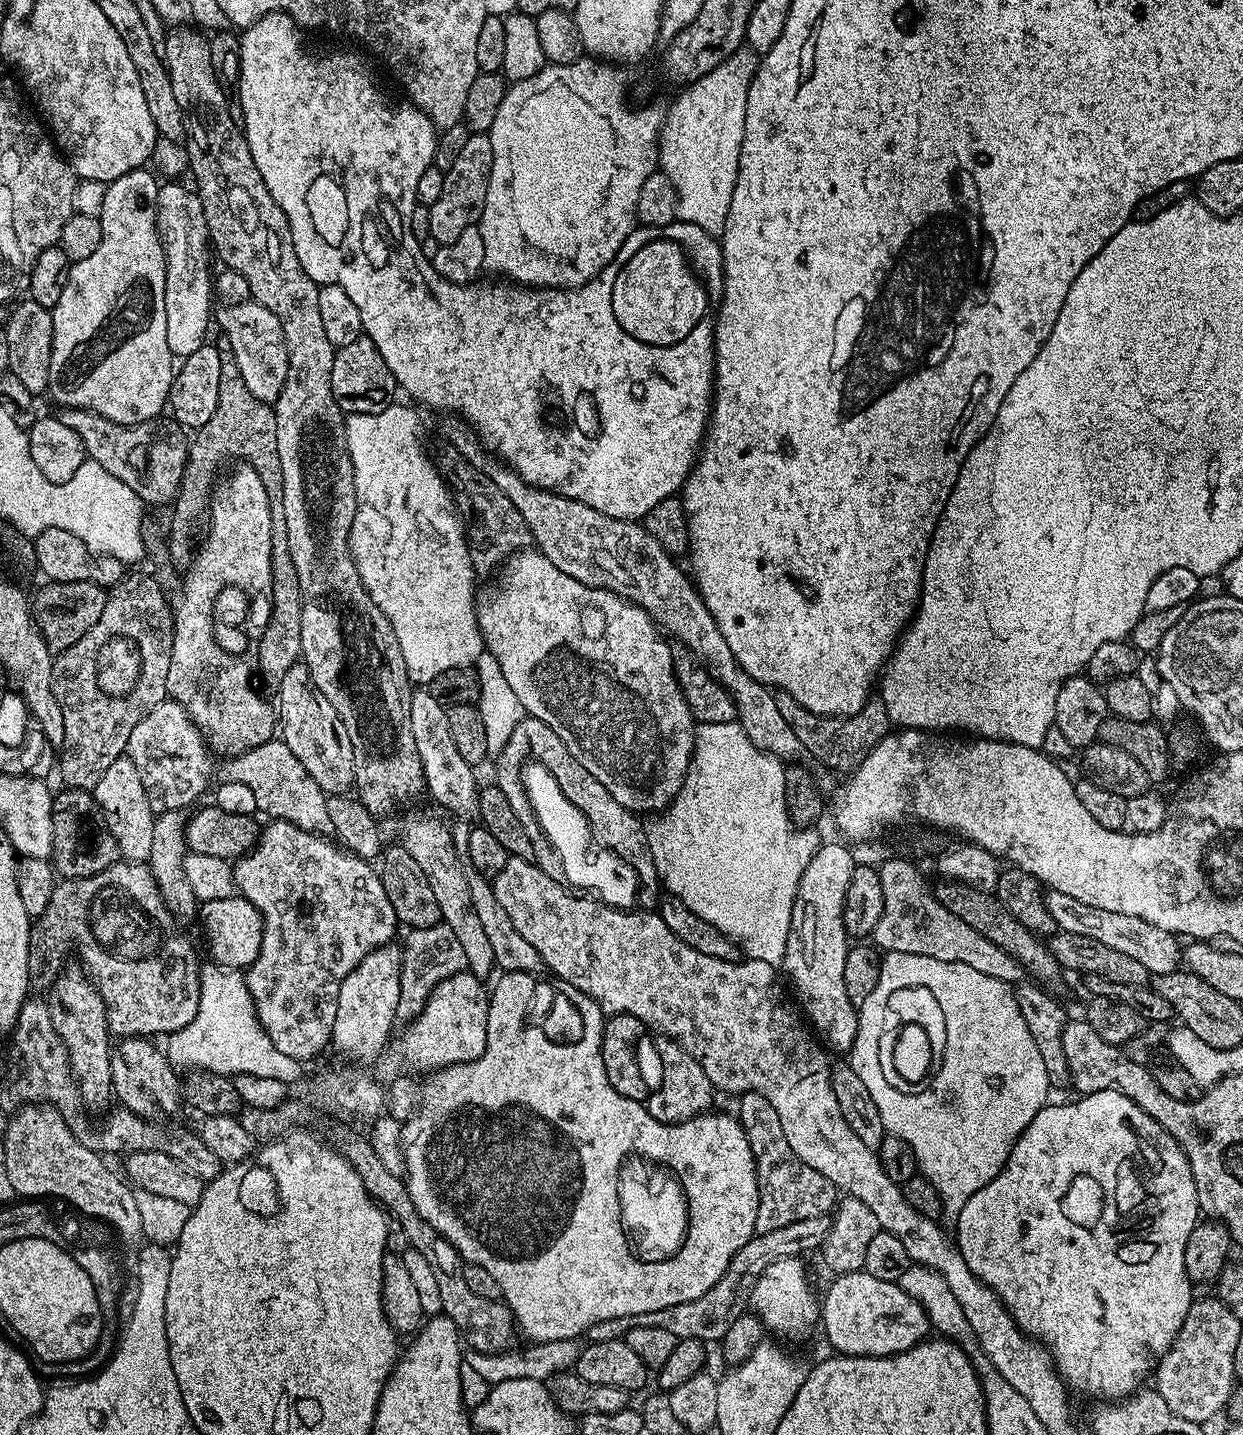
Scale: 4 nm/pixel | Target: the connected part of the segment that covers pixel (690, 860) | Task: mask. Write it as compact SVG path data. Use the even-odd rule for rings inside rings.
M739 723L700 724L696 730L696 748L692 751L692 765L688 767L682 790L675 796L671 804L659 813L658 818L653 819L656 821L653 824L649 823L646 828L648 849L660 875L661 885L671 895L678 897L694 914L706 918L706 922L710 922L710 926L714 926L727 940L731 940L747 959L761 960L773 966L783 965L800 879L806 866L810 866L810 858L814 858L816 849L822 843L821 837L816 837L812 833L811 827L798 826L792 813L788 811L785 767L785 761L772 756L769 752L762 751L758 746L754 746L754 742L750 742L750 738L741 730Z

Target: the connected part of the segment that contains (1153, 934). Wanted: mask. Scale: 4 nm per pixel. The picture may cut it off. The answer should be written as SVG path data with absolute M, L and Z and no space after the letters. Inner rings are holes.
M1053 891L1045 895L1044 904L1059 931L1082 934L1086 938L1094 938L1094 942L1111 946L1121 954L1130 954L1130 958L1142 962L1142 966L1146 966L1146 970L1152 976L1170 974L1181 967L1181 941L1173 933L1162 930L1158 926L1150 926L1150 922L1134 914L1114 914L1114 910L1098 910L1098 906L1086 906L1086 902L1078 902L1078 898L1070 898L1070 894Z

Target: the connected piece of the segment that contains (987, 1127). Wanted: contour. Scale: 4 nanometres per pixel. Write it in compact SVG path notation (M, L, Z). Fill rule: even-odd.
M890 952L880 961L878 986L870 990L870 998L866 998L858 1011L860 1029L850 1053L850 1065L874 1098L887 1135L902 1138L902 1142L914 1150L917 1169L942 1198L943 1215L955 1218L962 1206L1000 1173L1006 1158L1010 1158L1014 1142L1018 1142L1026 1126L1034 1122L1034 1114L1050 1100L1046 1062L1042 1062L1042 1054L1034 1042L1034 1034L1030 1034L1026 1018L1022 1018L1013 985L1007 980L990 978L990 974L974 970L974 966L942 962L922 954ZM900 988L904 988L904 996L939 998L940 1008L948 1012L948 1056L944 1056L944 1072L936 1076L936 1084L932 1084L924 1096L900 1096L900 1092L892 1092L892 1088L880 1080L880 1024L884 1024L884 1020L880 1020L880 1008L884 1008L888 996L900 992Z

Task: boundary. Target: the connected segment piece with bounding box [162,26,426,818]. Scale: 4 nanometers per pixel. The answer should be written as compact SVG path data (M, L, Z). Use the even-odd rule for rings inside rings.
M176 26L165 35L162 55L170 74L170 86L174 86L174 98L178 98L178 106L182 110L188 167L190 176L196 179L194 188L200 193L211 247L214 252L216 248L227 271L237 272L246 278L251 299L266 306L266 310L278 318L286 338L288 373L282 394L274 405L274 456L280 459L278 508L284 511L282 536L288 542L290 558L298 574L302 602L300 654L314 686L332 703L334 710L338 710L338 718L342 718L342 726L346 726L346 734L350 734L350 746L354 746L355 795L364 803L366 810L380 818L383 812L391 810L395 800L416 796L426 788L422 758L418 758L418 746L410 730L413 689L398 638L386 614L382 614L382 610L378 610L372 601L372 594L358 574L358 566L348 545L348 531L356 513L354 468L346 442L346 414L338 406L330 386L330 370L334 366L336 349L332 347L330 338L326 338L322 314L318 314L318 286L310 274L302 270L286 214L278 202L270 198L270 190L266 190L266 182L262 182L262 174L258 174L258 166L254 166L248 139L241 125L230 118L229 97L222 90L218 78L214 78L208 41L209 37L195 27Z

